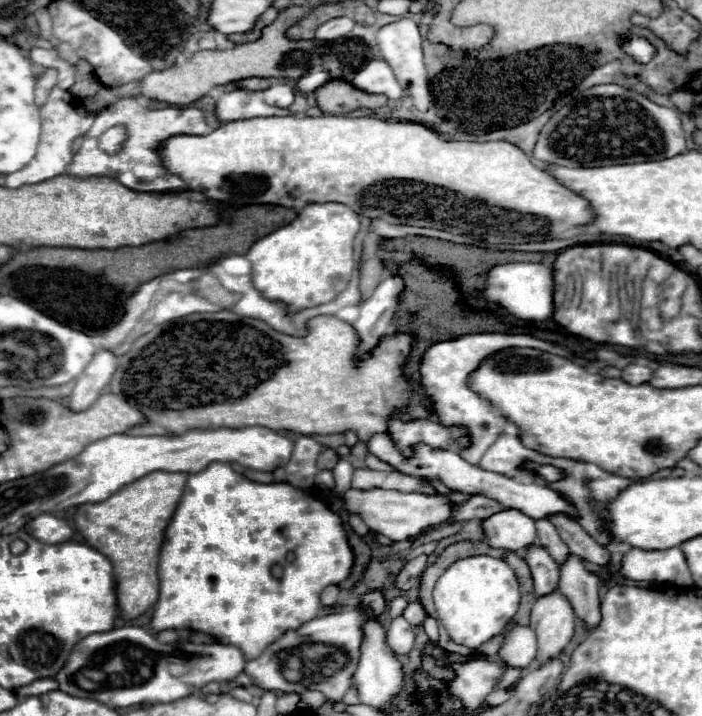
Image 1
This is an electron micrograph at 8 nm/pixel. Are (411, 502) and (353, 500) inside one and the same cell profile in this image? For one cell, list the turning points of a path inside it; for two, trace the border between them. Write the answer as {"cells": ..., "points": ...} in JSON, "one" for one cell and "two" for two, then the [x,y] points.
{"cells":"one","points":[[409,500]]}

